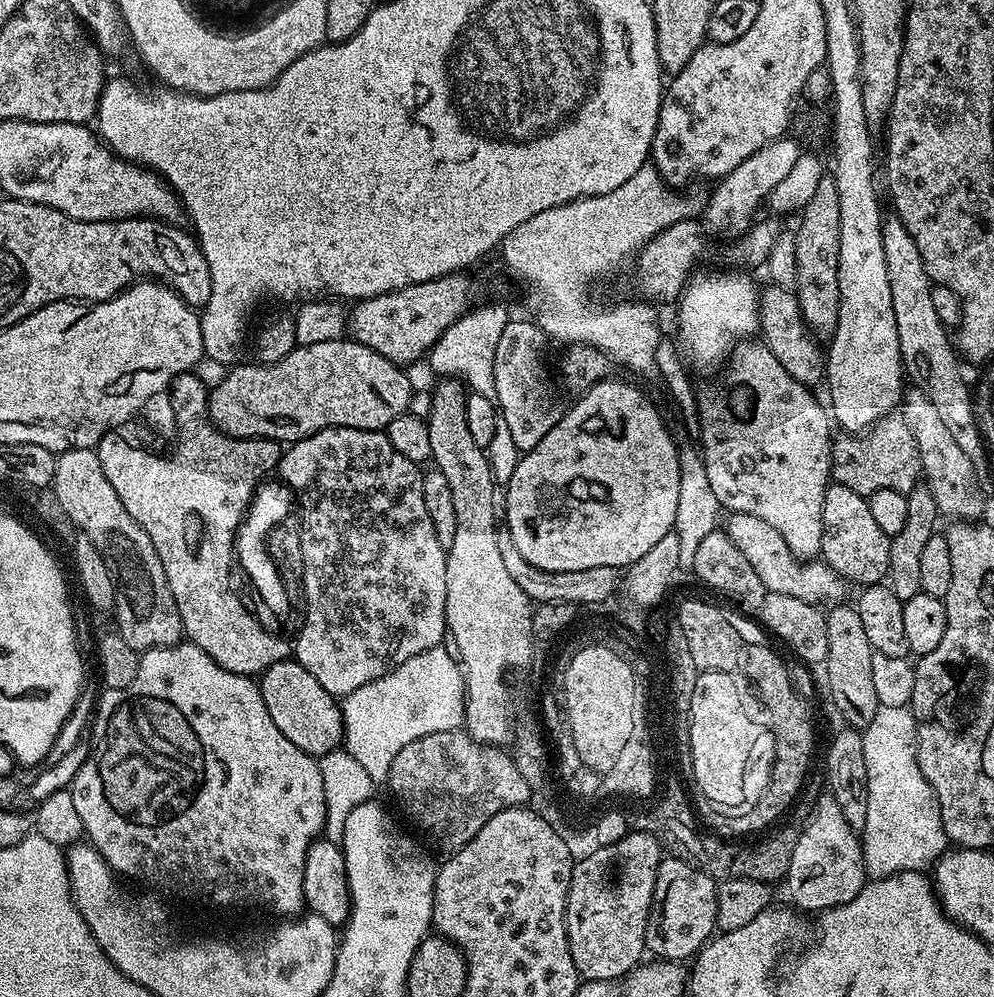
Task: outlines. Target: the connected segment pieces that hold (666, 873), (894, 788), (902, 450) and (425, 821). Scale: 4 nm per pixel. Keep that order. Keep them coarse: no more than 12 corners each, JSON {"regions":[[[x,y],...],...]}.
{"regions":[[[658,866],[645,949],[691,961],[717,931],[717,881]],[[880,706],[866,750],[868,880],[949,851],[911,707]],[[903,415],[844,434],[831,479],[869,497],[922,476]],[[464,730],[402,746],[386,787],[438,847],[527,805],[503,747]]]}

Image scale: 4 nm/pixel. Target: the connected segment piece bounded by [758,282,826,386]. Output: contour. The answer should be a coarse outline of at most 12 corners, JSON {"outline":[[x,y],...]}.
{"outline":[[795,291],[760,293],[759,335],[809,386],[826,376],[826,352],[804,323]]}

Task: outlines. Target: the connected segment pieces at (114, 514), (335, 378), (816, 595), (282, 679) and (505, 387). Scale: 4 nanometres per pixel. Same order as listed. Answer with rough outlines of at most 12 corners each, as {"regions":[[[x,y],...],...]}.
{"regions":[[[95,448],[59,453],[50,487],[98,546],[115,631],[141,654],[181,643],[150,534]],[[351,338],[240,362],[208,417],[239,440],[379,432],[401,365]],[[727,517],[730,542],[762,586],[817,606],[849,585],[823,559],[801,562],[782,534],[754,518]],[[295,658],[258,677],[274,726],[307,756],[341,747],[341,701]],[[509,319],[494,354],[498,412],[522,454],[564,413],[548,337]]]}

